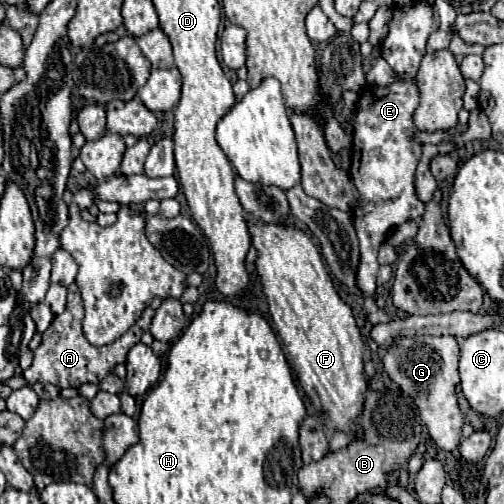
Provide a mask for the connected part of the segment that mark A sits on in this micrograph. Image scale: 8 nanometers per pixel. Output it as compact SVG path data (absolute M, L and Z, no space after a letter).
M73 283L73 285L67 287L67 291L69 291L69 295L67 295L67 309L65 309L65 313L61 313L61 315L57 315L53 319L49 329L43 333L41 345L35 349L33 365L27 371L23 371L23 377L25 377L25 381L29 385L53 383L53 385L57 385L61 389L63 387L75 387L77 389L83 383L99 385L115 369L115 365L125 363L129 349L141 341L141 335L149 329L153 313L155 313L151 307L147 307L143 311L143 315L137 319L137 323L123 337L119 337L111 345L97 347L97 345L91 345L85 339L83 329L81 329L81 323L83 323L83 299L81 299L79 287Z

